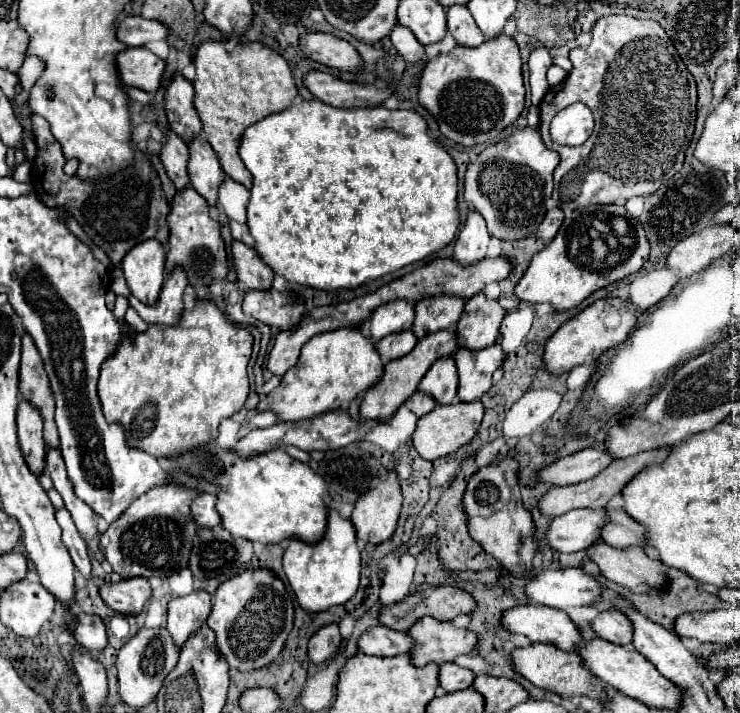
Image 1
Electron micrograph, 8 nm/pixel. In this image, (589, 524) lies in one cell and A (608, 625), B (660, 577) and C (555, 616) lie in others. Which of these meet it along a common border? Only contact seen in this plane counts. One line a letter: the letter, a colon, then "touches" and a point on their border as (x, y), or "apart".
A: apart
B: touches (592, 544)
C: apart

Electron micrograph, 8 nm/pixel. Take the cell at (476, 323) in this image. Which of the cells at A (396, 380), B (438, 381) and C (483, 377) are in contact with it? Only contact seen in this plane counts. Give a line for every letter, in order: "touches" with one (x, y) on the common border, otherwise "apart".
A: touches (456, 337)
B: apart
C: touches (479, 348)

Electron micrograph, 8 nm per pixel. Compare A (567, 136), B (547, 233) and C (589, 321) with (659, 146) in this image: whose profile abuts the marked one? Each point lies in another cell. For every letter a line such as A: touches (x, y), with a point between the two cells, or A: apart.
A: touches (562, 109)
B: touches (559, 208)
C: apart

